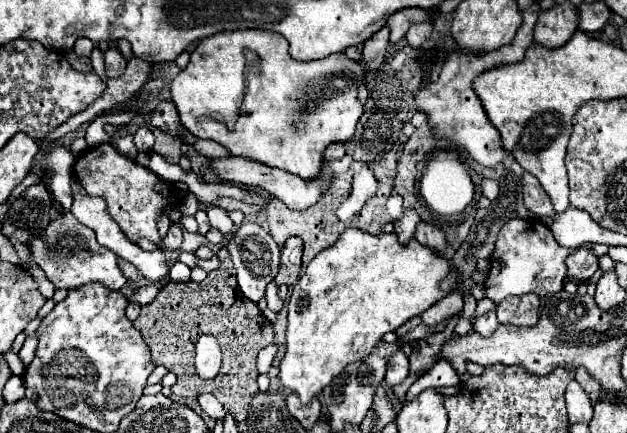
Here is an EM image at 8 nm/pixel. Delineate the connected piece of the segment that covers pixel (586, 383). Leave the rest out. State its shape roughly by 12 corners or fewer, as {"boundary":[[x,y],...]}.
{"boundary":[[576,369],[576,381],[590,395],[592,403],[602,399],[600,387],[584,371]]}

